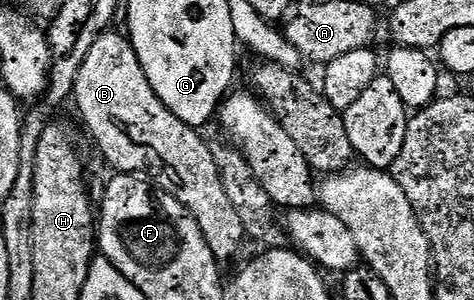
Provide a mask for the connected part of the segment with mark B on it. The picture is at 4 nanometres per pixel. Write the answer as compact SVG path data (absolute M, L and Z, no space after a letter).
M106 31L92 43L79 67L77 81L72 89L72 96L77 97L77 109L81 112L98 151L105 156L106 163L113 171L134 175L148 174L156 188L162 193L170 193L193 216L195 223L199 223L199 231L203 231L203 239L207 239L207 247L211 247L211 255L215 255L219 263L226 263L225 261L231 260L240 251L241 244L246 244L247 238L235 207L231 207L231 199L227 199L227 191L223 191L215 159L209 150L209 141L201 138L194 126L183 124L158 99L139 63L137 52L122 34L121 37L113 31Z

